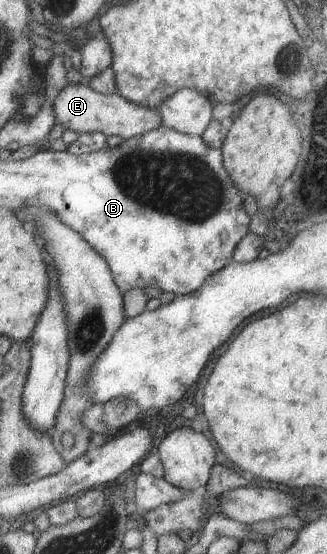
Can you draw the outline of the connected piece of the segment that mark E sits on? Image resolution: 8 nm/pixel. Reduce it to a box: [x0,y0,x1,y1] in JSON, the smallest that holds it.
[51,80,163,140]

